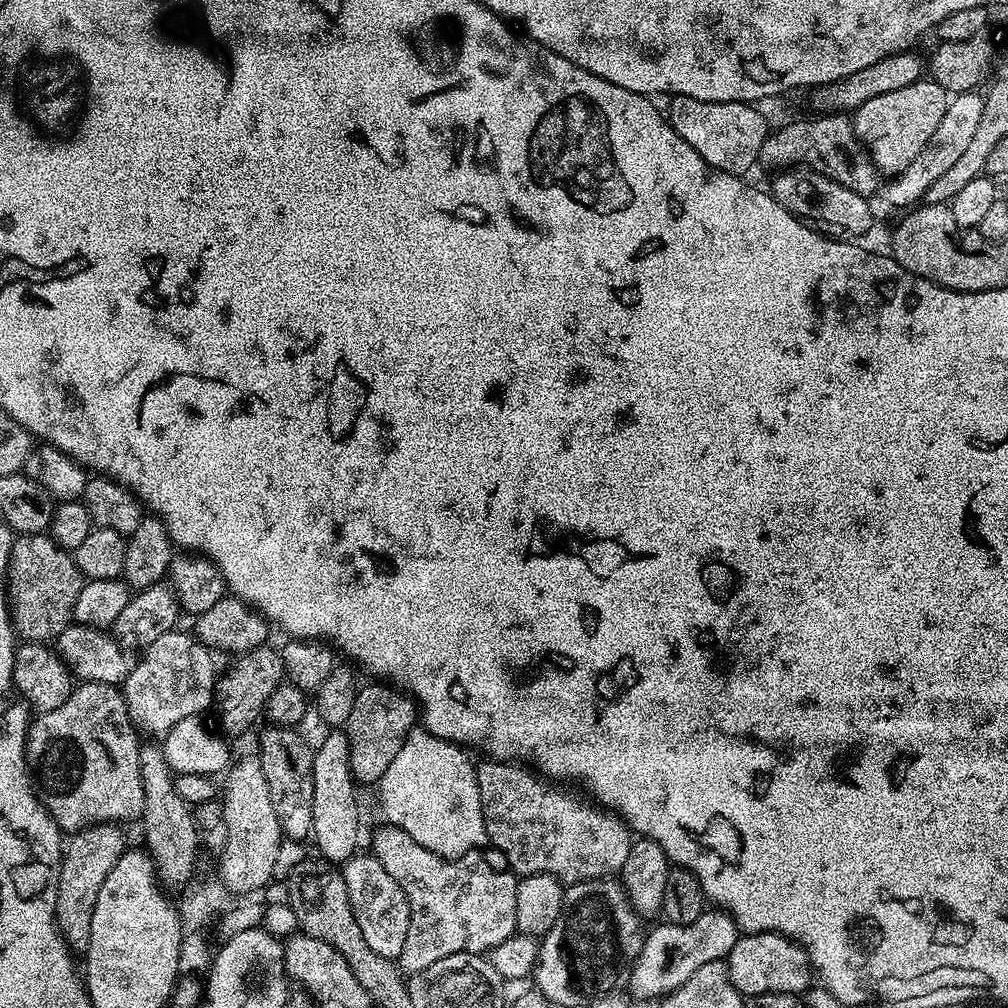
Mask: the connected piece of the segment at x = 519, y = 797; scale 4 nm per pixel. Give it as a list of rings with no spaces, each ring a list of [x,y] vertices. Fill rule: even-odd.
[[[491,758],[481,761],[476,764],[476,777],[478,794],[482,798],[482,818],[486,822],[488,844],[504,855],[505,862],[509,864],[505,865],[517,877],[550,874],[558,878],[561,884],[571,886],[584,880],[612,878],[622,872],[623,862],[629,857],[634,836],[615,812],[597,806],[583,795],[580,797],[572,792],[559,792],[556,789],[559,787],[551,779],[523,763]]]

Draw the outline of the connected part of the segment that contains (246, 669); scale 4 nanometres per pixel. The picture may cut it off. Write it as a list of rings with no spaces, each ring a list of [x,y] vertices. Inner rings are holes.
[[[265,646],[235,657],[236,665],[216,682],[214,712],[220,715],[220,724],[229,737],[240,736],[256,719],[261,719],[264,703],[274,694],[278,685],[285,683],[284,663],[275,647]],[[232,735],[232,736],[231,736]]]

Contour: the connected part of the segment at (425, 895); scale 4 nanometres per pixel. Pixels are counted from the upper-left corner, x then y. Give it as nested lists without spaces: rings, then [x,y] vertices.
[[[385,823],[372,836],[371,855],[402,886],[402,894],[406,894],[406,902],[410,906],[410,930],[406,930],[406,942],[402,946],[402,954],[398,957],[401,973],[411,974],[426,970],[426,966],[434,966],[434,962],[442,962],[442,958],[450,958],[450,954],[474,952],[488,954],[504,939],[509,939],[516,932],[516,882],[517,877],[511,871],[499,872],[483,855],[483,851],[467,852],[457,860],[445,860],[443,856],[426,850],[426,846],[418,846],[410,834],[393,824]]]

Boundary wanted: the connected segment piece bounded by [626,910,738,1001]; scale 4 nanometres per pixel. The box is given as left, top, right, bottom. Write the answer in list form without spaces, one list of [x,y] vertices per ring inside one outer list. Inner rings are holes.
[[[706,910],[692,924],[660,922],[656,929],[644,937],[644,945],[638,954],[632,971],[626,977],[626,988],[638,1000],[655,1001],[673,992],[690,974],[694,974],[706,962],[724,960],[734,950],[738,929],[732,917],[723,910]]]

